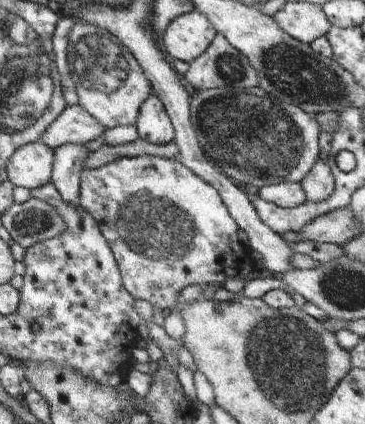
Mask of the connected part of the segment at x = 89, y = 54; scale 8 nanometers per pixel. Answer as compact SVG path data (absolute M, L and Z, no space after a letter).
M75 22L69 40L70 68L79 97L78 104L100 121L105 129L134 125L140 106L151 96L153 87L133 53L116 36L90 24Z

